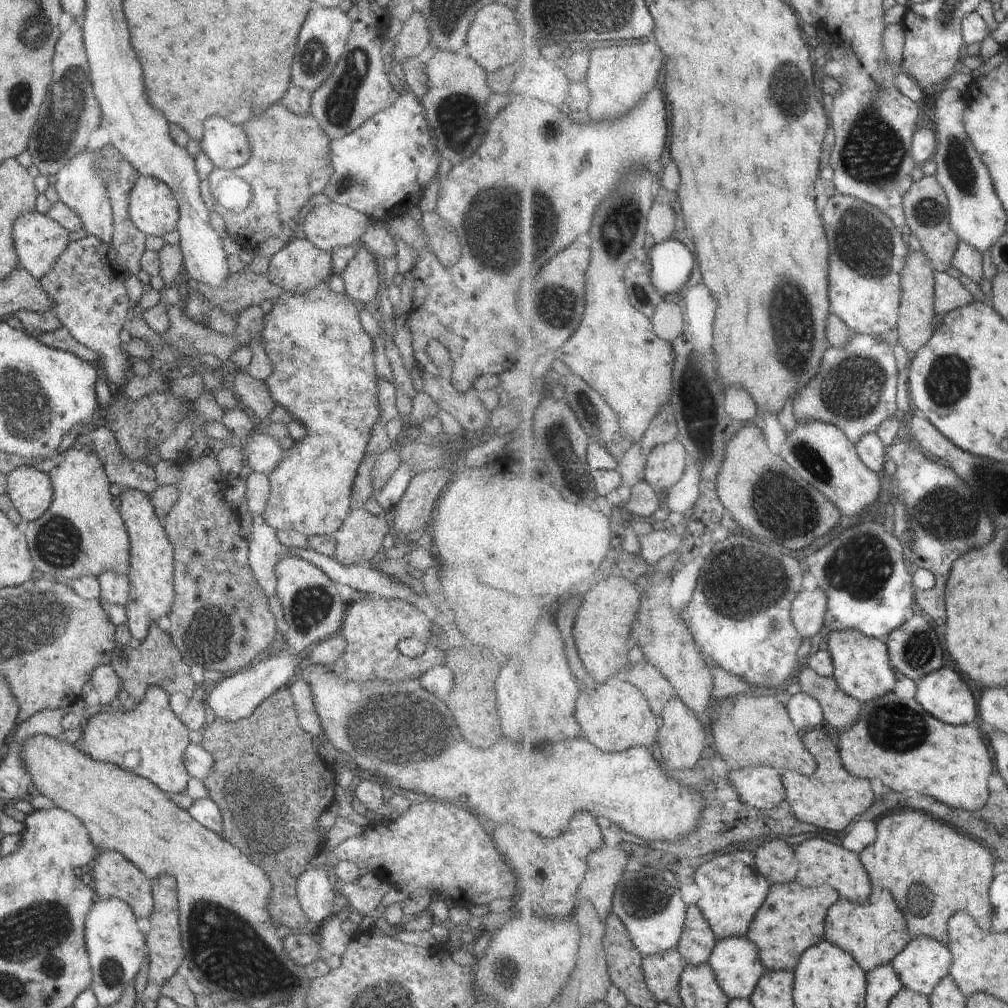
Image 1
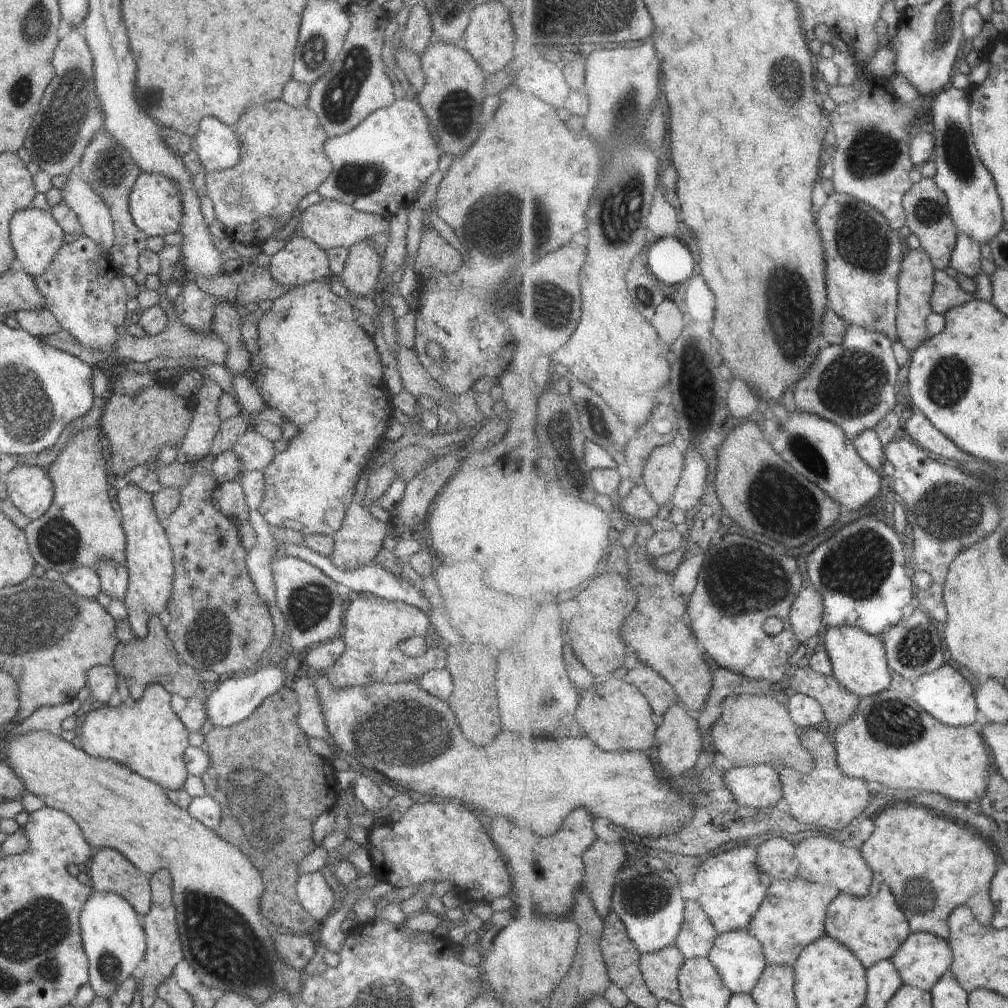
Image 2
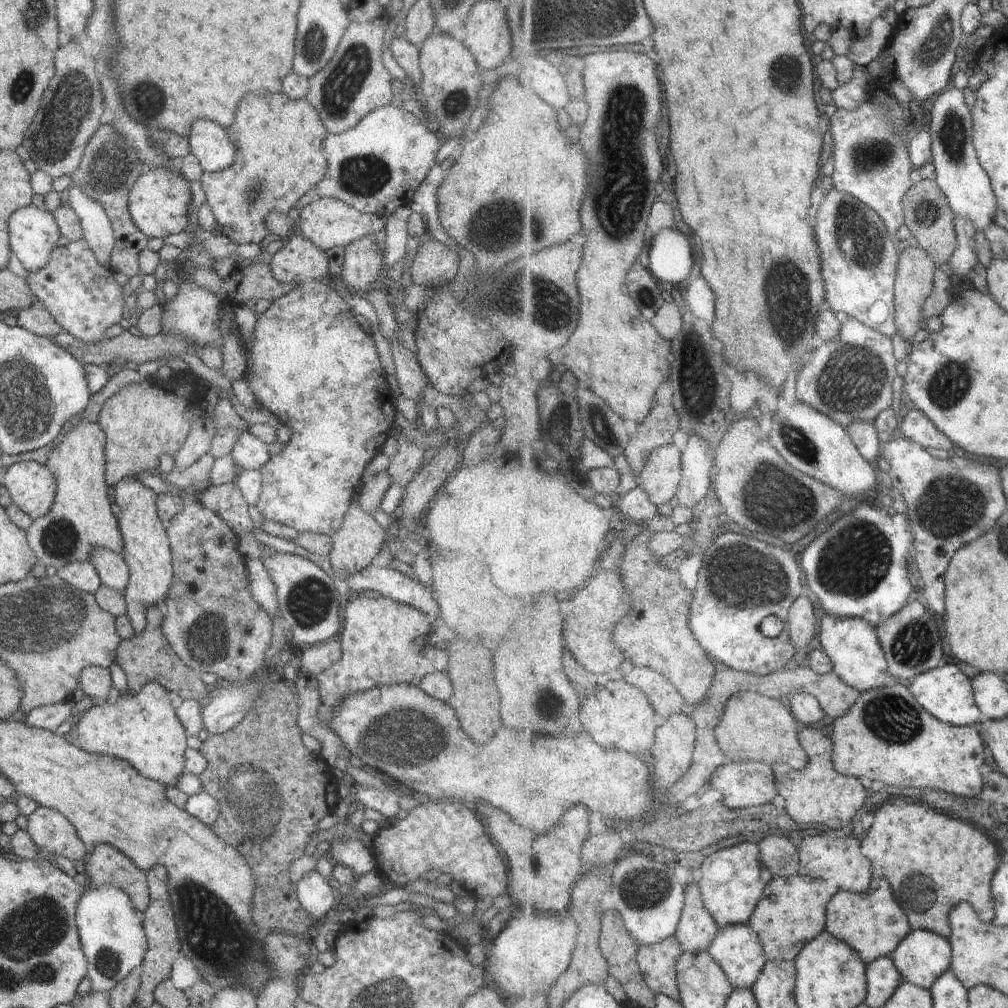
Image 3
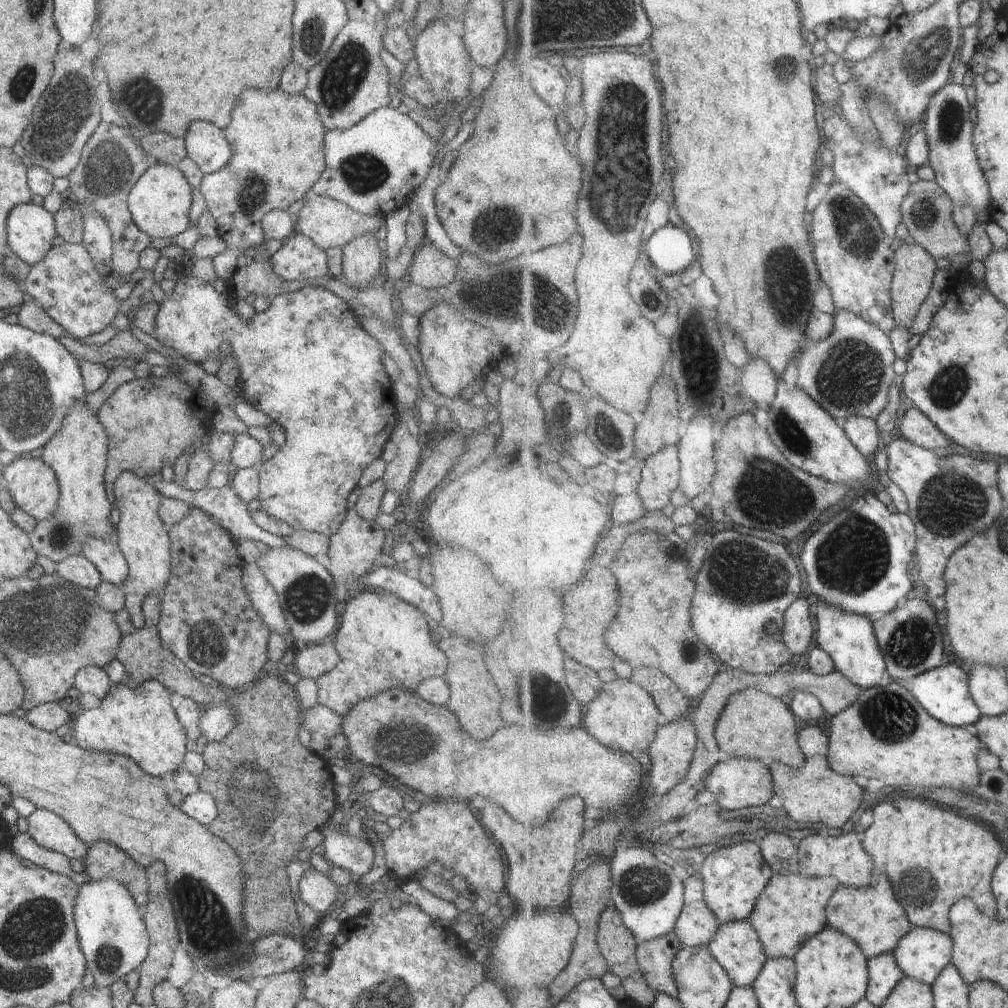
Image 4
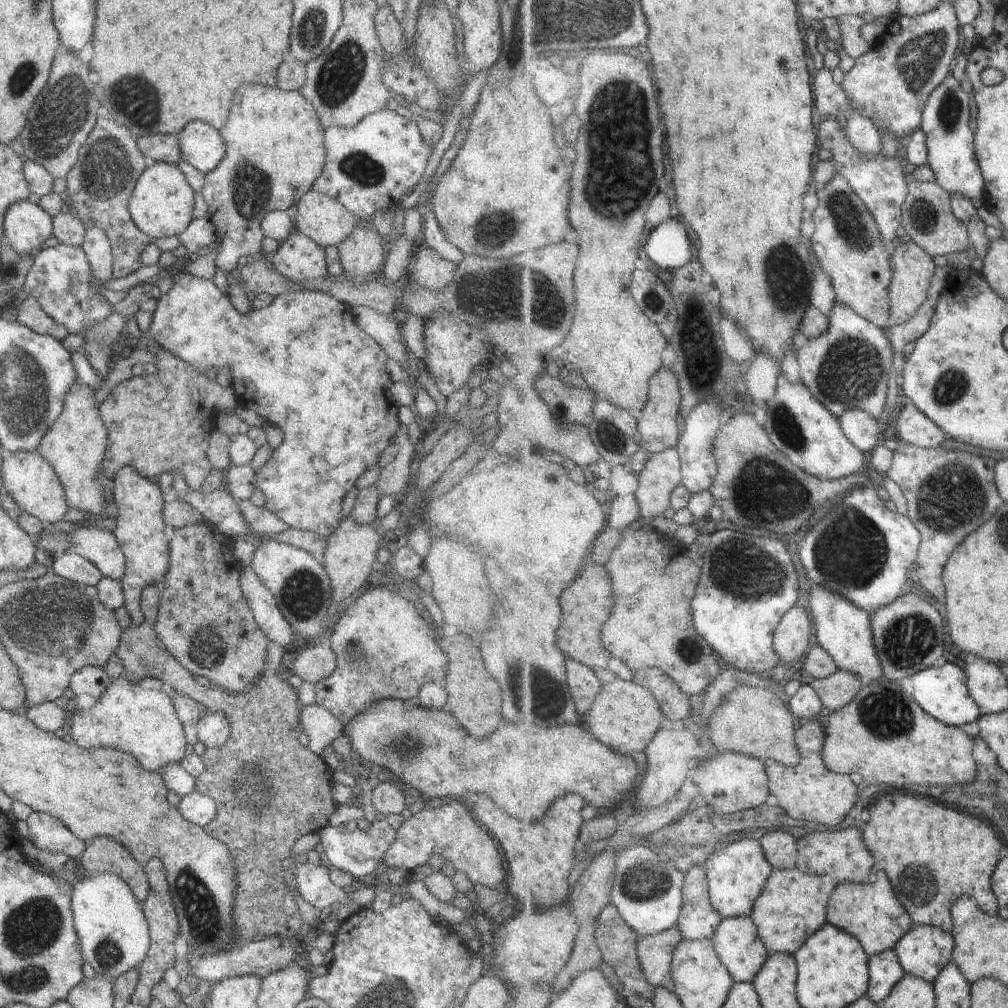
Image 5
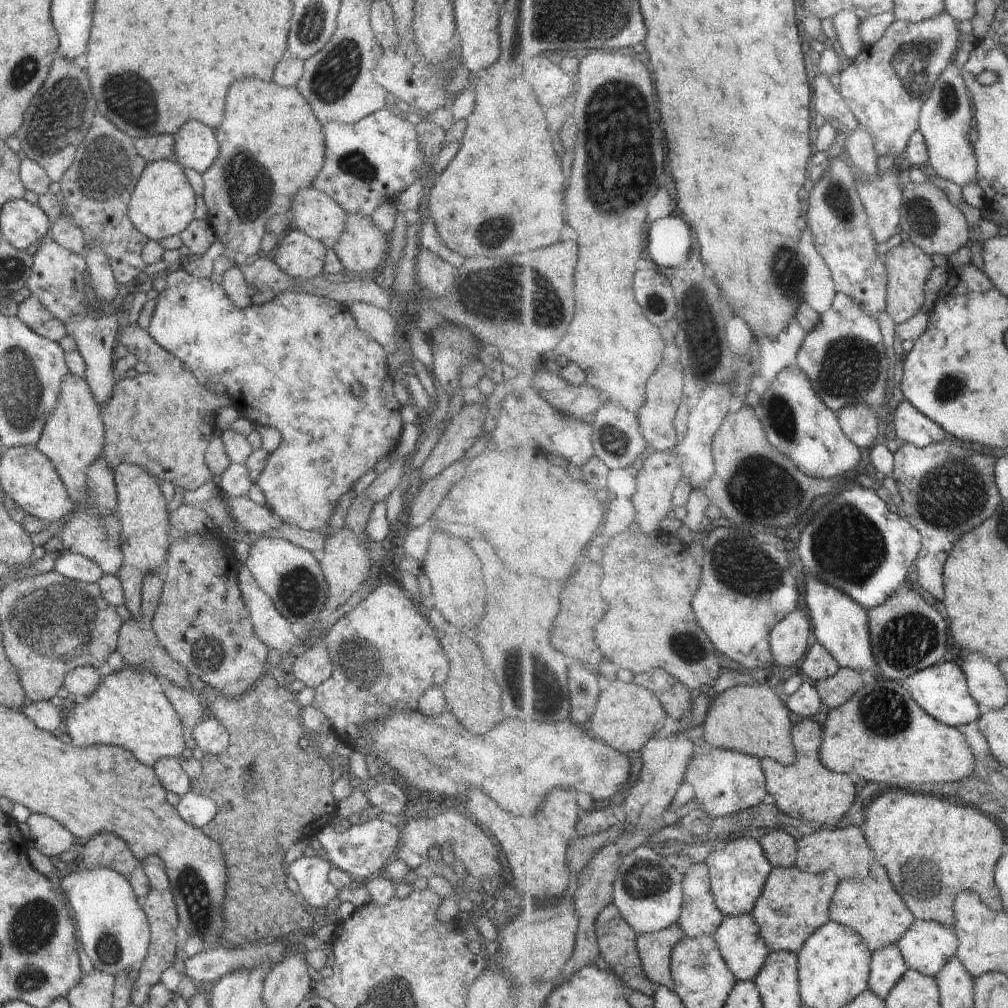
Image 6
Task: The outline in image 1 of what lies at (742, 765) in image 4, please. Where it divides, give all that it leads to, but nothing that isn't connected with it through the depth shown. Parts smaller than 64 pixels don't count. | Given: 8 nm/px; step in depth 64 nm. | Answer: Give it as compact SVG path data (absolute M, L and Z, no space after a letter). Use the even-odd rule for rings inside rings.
M744 768L740 772L734 772L732 778L738 784L742 798L754 808L770 810L786 800L788 790L782 784L782 776L774 768Z

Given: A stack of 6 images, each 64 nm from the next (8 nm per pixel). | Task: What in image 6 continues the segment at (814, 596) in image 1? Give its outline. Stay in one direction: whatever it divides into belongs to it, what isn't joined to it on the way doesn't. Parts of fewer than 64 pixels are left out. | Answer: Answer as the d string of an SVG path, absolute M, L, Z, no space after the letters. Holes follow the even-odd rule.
M795 610L782 622L775 626L772 632L772 652L775 654L775 664L790 668L799 666L809 654L814 641L814 626L810 624L806 612Z

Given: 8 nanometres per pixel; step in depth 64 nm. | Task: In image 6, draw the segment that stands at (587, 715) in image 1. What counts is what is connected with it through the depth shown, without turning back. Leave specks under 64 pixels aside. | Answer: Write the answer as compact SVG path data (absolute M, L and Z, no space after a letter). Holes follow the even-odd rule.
M616 680L610 688L602 692L596 716L592 720L592 732L596 738L606 740L610 746L616 746L624 752L638 752L642 750L648 740L662 732L668 720L666 707L654 692L642 688L638 684L628 684L624 680Z

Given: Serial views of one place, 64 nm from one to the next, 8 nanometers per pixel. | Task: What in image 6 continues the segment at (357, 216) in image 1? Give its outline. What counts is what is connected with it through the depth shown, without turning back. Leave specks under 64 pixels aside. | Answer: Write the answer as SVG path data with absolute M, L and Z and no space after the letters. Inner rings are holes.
M315 187L300 188L290 208L295 228L329 246L344 232L346 214L327 194Z

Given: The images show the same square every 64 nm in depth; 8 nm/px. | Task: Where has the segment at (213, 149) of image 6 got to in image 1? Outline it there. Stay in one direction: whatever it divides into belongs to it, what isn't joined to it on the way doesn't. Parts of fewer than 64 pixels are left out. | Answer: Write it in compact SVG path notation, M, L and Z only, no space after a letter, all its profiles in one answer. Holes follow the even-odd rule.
M208 118L199 142L216 169L234 170L250 158L250 142L242 127L224 118Z

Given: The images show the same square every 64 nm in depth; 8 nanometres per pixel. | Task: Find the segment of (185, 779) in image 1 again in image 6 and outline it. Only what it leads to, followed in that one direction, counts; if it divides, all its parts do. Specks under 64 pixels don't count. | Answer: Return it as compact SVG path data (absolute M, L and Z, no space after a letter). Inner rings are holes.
M125 665L112 674L102 676L100 684L96 686L96 692L86 697L87 700L82 703L70 703L63 714L63 730L70 736L73 745L84 748L96 745L121 746L124 750L129 750L138 762L149 767L153 767L160 758L180 758L186 748L178 714L152 672Z

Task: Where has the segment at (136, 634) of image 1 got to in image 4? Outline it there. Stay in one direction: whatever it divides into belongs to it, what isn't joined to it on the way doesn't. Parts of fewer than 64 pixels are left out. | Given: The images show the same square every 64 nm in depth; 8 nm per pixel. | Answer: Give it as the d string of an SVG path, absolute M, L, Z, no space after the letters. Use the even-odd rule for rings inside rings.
M126 471L114 482L114 500L120 512L120 520L115 527L116 542L128 563L128 576L120 587L124 593L125 609L132 624L139 629L145 622L142 610L144 600L150 594L161 595L170 578L171 542L167 526L158 514L164 497L145 479Z

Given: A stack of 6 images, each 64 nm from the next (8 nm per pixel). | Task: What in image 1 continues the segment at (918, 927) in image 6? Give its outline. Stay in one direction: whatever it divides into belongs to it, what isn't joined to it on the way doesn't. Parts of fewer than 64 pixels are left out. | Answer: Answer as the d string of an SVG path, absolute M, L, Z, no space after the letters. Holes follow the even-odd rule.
M924 936L913 938L893 964L905 988L931 997L936 986L951 974L955 955L949 945L932 936Z

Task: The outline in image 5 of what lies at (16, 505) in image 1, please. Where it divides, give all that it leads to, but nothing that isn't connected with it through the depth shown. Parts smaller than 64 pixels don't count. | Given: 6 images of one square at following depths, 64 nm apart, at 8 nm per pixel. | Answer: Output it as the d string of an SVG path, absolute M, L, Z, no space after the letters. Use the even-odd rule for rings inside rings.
M18 450L6 459L1 468L3 488L16 501L24 513L31 514L45 525L64 520L68 502L64 498L64 488L49 462L41 455L26 450Z

